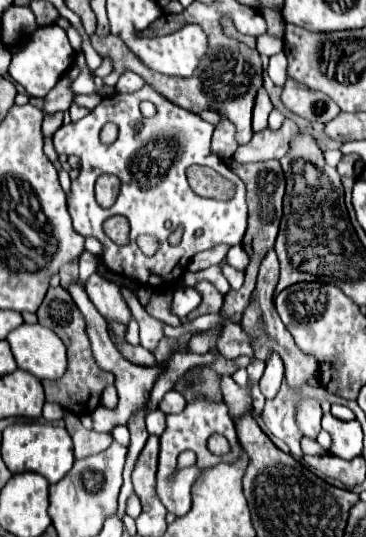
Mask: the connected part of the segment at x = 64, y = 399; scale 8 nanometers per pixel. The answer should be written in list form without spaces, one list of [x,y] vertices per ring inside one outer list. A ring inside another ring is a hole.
[[[58,286],[58,288],[50,288],[46,292],[46,298],[40,304],[36,316],[38,316],[38,322],[46,328],[52,328],[68,348],[68,370],[62,376],[60,384],[58,384],[58,380],[56,382],[50,382],[50,380],[42,382],[44,392],[46,392],[46,400],[58,402],[64,410],[68,410],[76,416],[92,414],[100,406],[100,398],[102,398],[104,388],[114,382],[114,376],[96,366],[92,350],[90,350],[90,338],[86,334],[86,320],[82,318],[82,312],[78,310],[78,306],[74,306],[74,300],[70,298],[68,290]],[[56,384],[58,384],[58,390],[56,390]]]

